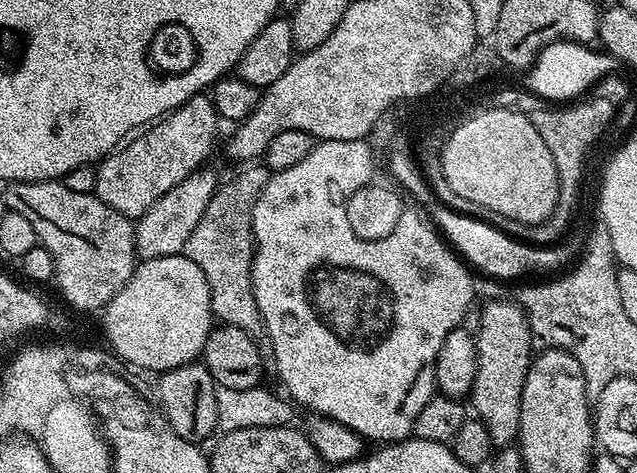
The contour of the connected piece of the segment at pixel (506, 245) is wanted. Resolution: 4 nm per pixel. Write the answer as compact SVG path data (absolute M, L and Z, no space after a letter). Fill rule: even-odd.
M434 200L434 203L431 204L430 214L433 225L445 235L449 245L475 271L483 270L484 273L491 274L494 278L518 278L521 274L532 273L533 270L555 269L554 271L557 271L567 265L565 262L570 257L572 257L571 259L575 257L574 250L570 246L562 246L563 244L532 246L520 242L517 237L511 236L505 230L497 230L488 224L480 224L476 220L468 220L468 216L460 216L456 212L452 212L438 200ZM557 266L562 267L557 268Z

